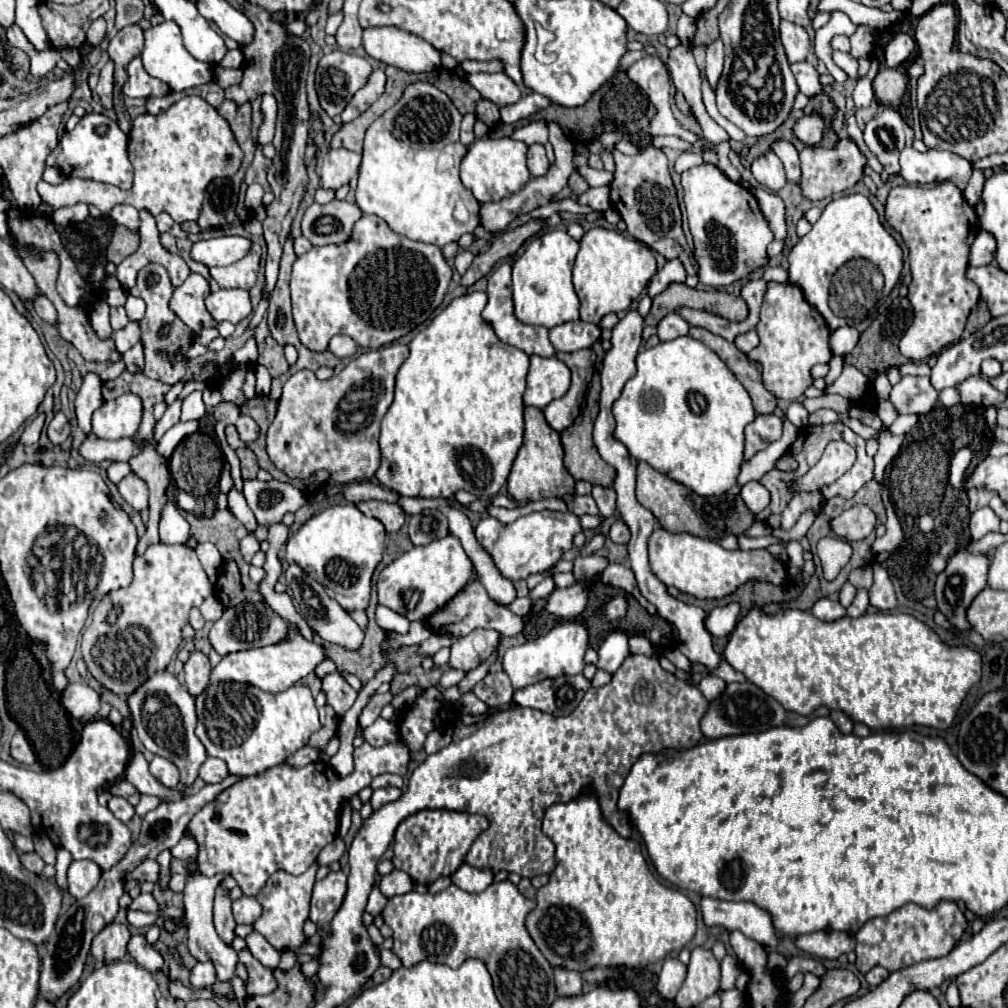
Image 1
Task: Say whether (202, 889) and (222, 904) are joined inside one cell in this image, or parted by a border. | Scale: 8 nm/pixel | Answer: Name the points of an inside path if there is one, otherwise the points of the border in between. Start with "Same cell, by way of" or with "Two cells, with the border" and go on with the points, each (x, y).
Two cells, with the border (219, 887), (217, 887), (215, 893), (213, 923), (216, 927), (217, 937), (220, 937), (225, 945), (232, 947)

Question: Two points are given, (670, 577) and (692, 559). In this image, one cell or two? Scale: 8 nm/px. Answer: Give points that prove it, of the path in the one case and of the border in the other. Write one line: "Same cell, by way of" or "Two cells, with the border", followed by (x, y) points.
Same cell, by way of (685, 574)

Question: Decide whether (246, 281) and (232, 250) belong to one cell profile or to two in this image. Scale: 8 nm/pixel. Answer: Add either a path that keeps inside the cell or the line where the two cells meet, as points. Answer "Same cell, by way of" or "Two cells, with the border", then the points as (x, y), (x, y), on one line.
Two cells, with the border (209, 269), (213, 267), (229, 266), (230, 264), (234, 264), (234, 262), (238, 262), (238, 260), (244, 258), (244, 256), (250, 251), (253, 241)

